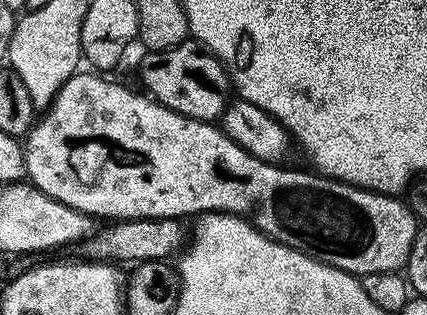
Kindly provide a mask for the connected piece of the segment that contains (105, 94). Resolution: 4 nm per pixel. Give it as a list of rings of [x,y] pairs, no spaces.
[[[79,70],[74,73],[64,86],[56,94],[56,98],[50,103],[49,108],[41,113],[40,119],[30,129],[24,140],[24,151],[26,159],[26,173],[29,183],[35,188],[39,188],[45,196],[51,196],[53,200],[59,200],[61,204],[66,204],[69,208],[75,208],[78,212],[83,212],[95,218],[101,218],[106,222],[117,222],[119,220],[172,220],[175,218],[197,217],[204,212],[230,212],[234,216],[240,216],[243,220],[250,221],[259,232],[269,236],[270,239],[287,244],[290,248],[296,249],[312,257],[313,260],[325,259],[326,263],[334,268],[339,268],[345,272],[354,272],[354,212],[406,212],[407,201],[394,194],[385,192],[369,192],[367,188],[356,188],[347,186],[342,180],[334,180],[330,176],[324,176],[317,171],[301,172],[298,168],[282,168],[281,163],[269,164],[267,160],[256,158],[248,154],[232,138],[223,134],[221,127],[217,123],[209,120],[197,120],[188,118],[179,112],[173,112],[170,108],[165,108],[163,104],[158,104],[151,100],[149,96],[141,91],[132,92],[122,84],[117,84],[114,80],[105,80],[105,75],[94,70]]]

